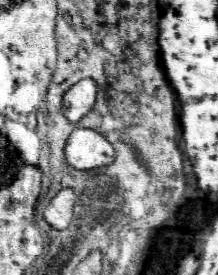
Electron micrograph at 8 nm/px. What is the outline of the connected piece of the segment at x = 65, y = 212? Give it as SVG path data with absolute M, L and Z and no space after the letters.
M62 189L56 193L56 197L44 209L44 219L54 229L66 229L72 219L72 209L74 209L74 191Z

